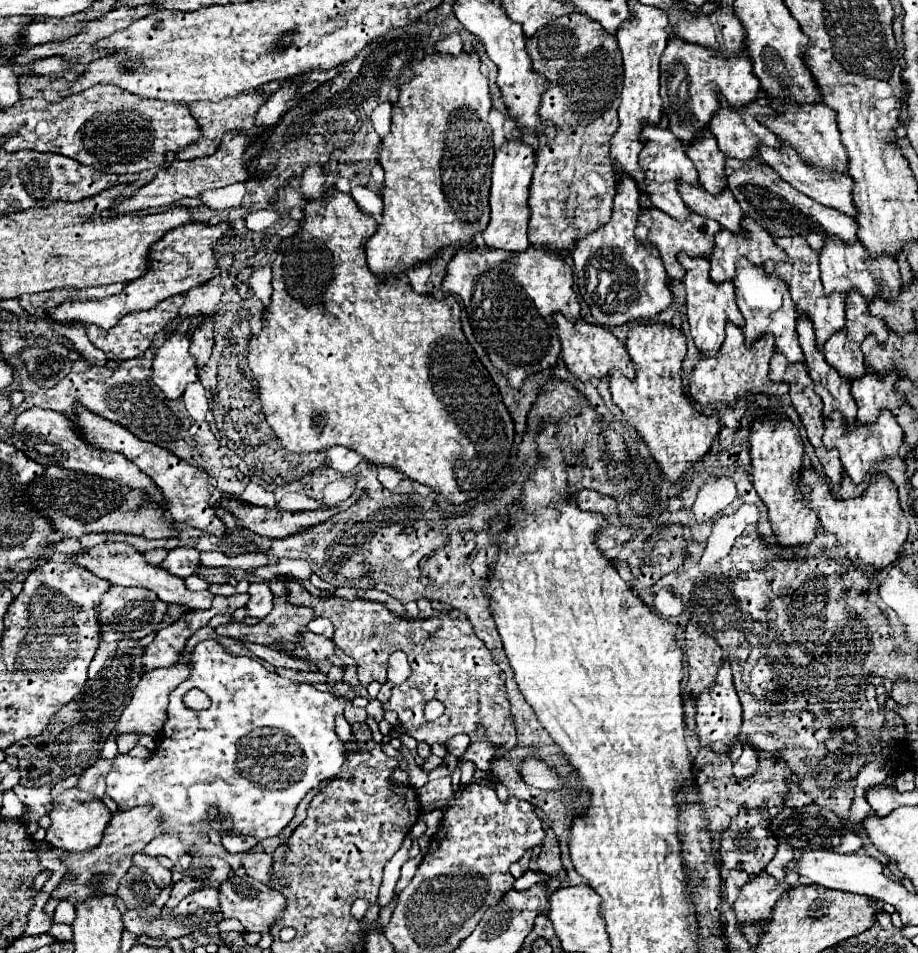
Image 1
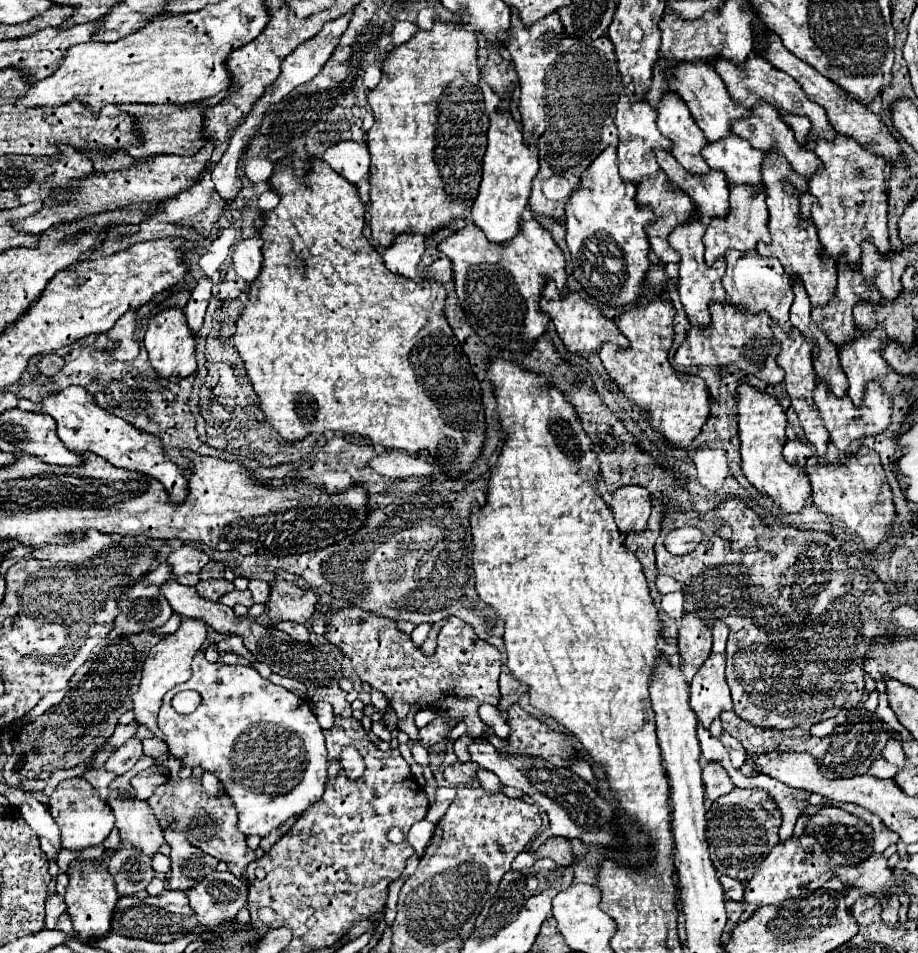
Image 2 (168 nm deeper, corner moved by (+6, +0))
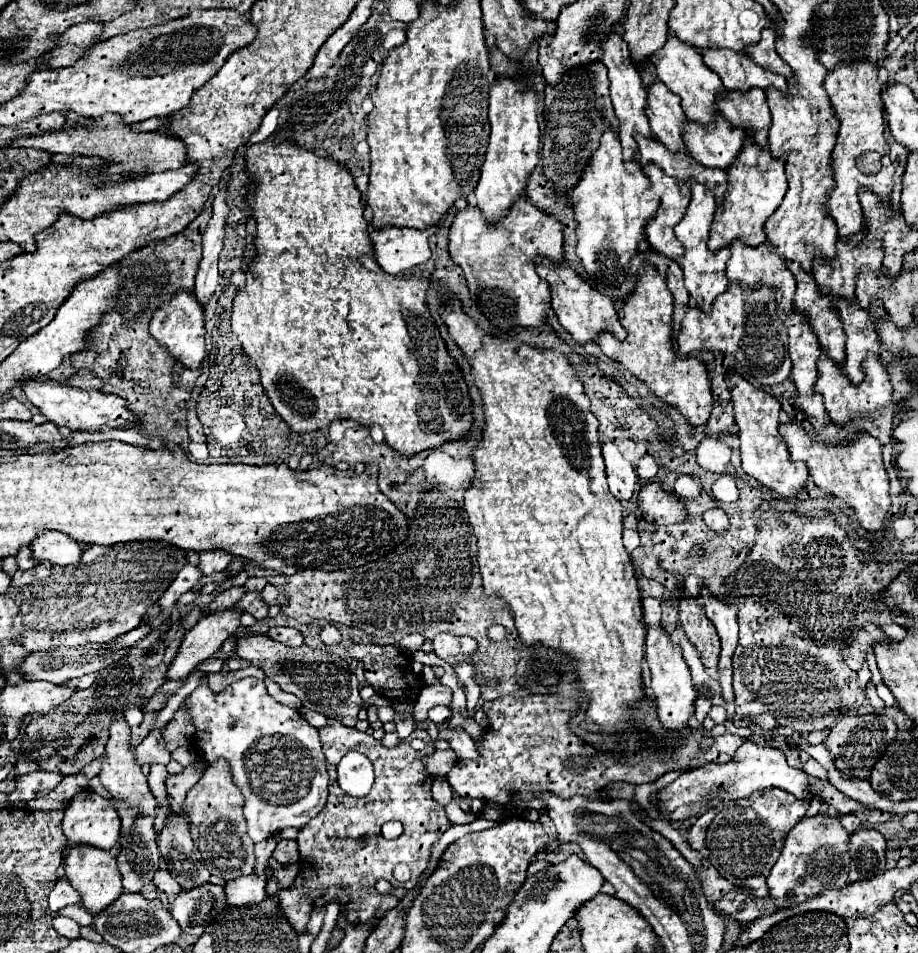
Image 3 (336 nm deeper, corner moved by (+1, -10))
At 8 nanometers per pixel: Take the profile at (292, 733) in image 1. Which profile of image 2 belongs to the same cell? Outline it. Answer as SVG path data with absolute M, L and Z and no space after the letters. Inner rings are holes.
M199 650L193 658L191 668L193 676L185 684L177 684L173 690L169 690L159 710L159 728L165 736L169 754L173 754L183 768L201 766L203 770L209 770L219 778L223 790L229 794L233 806L237 808L239 832L247 836L267 836L287 818L305 812L325 792L327 750L317 716L309 708L307 700L263 678L251 666L227 666L219 662L211 664L205 658L205 652ZM179 690L197 690L201 694L203 700L193 714L177 714L171 708L171 698L179 693Z

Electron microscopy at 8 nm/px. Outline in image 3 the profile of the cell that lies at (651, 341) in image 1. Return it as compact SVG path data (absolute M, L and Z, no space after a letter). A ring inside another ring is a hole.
M642 266L638 270L638 282L630 296L624 298L620 322L628 332L626 340L616 340L608 332L600 332L598 346L602 352L634 372L648 388L668 404L674 404L692 426L708 422L712 412L712 394L708 370L698 358L680 358L672 344L672 294L666 288L666 280L654 266Z

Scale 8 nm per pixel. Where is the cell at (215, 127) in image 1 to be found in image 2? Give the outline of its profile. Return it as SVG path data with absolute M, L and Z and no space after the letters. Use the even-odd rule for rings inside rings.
M121 104L123 110L133 114L139 120L139 126L143 130L143 146L141 148L127 148L127 152L133 158L153 156L153 154L181 154L181 156L193 156L203 148L203 142L207 140L203 136L205 130L205 112L209 106L175 106L175 104L163 104L163 106L151 106L151 104Z

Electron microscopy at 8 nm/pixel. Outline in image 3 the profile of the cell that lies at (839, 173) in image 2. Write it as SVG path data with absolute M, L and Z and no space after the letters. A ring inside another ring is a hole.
M860 60L860 64L838 64L824 76L824 88L840 120L838 142L832 158L832 172L838 186L830 192L828 210L834 216L842 238L850 238L862 230L862 206L856 188L870 188L888 204L894 186L894 166L888 158L888 144L884 140L884 110L880 104L882 86L878 82L878 70L878 64Z

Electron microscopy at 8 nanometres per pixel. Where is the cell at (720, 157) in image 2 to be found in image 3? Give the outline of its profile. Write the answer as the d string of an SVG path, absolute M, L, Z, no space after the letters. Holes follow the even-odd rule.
M716 114L716 124L696 124L692 120L684 122L684 144L694 160L710 168L728 170L732 160L736 160L744 140L742 128L732 128L724 116Z

